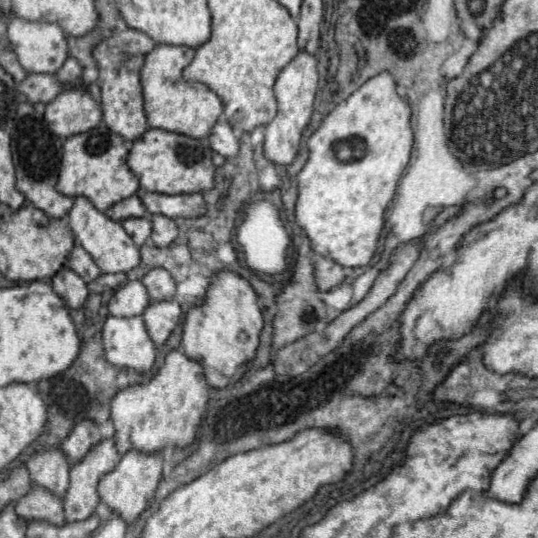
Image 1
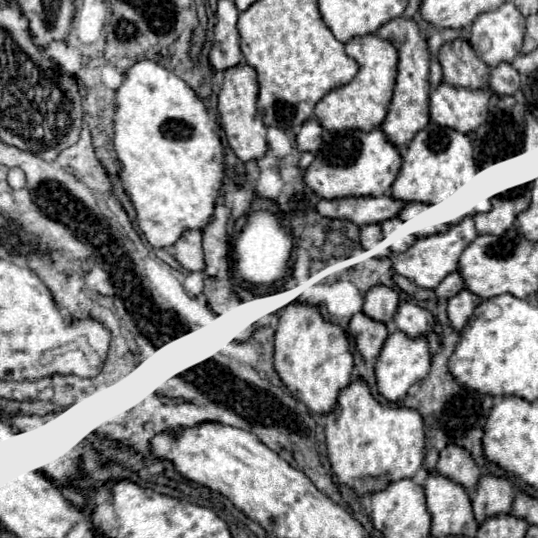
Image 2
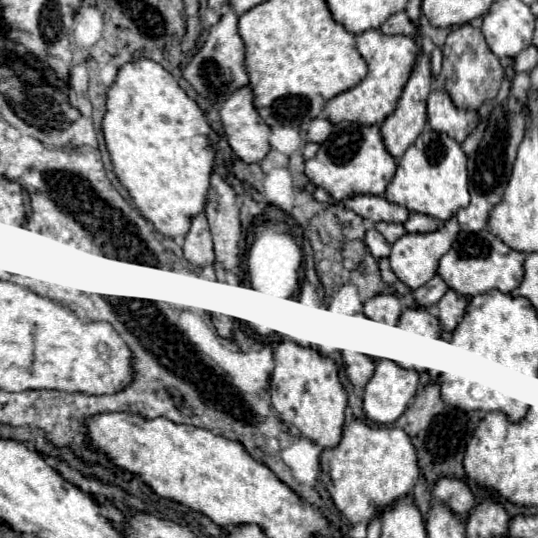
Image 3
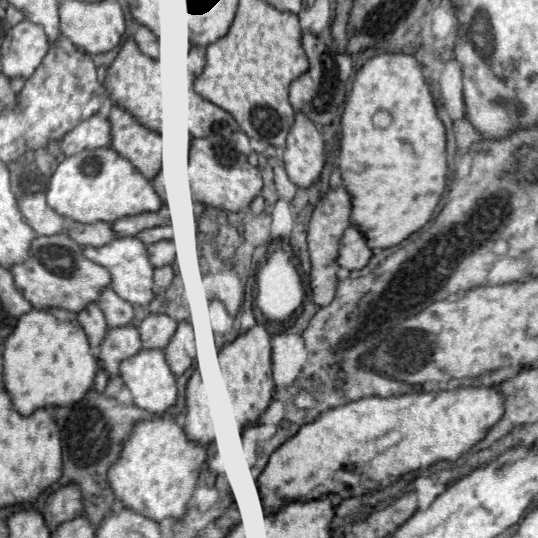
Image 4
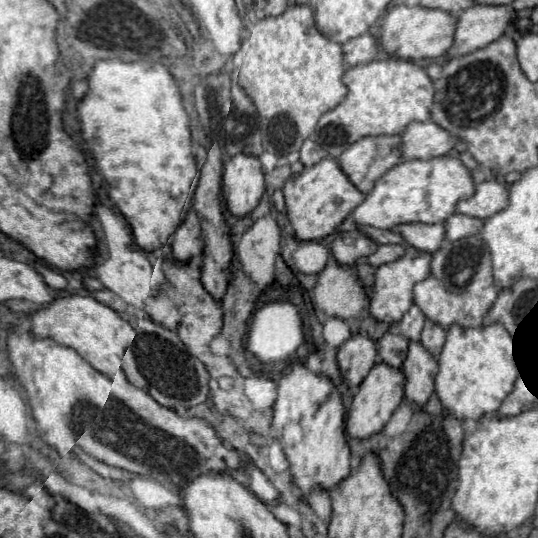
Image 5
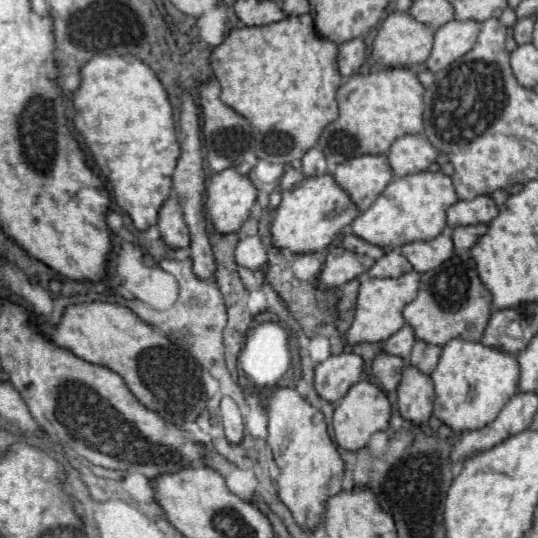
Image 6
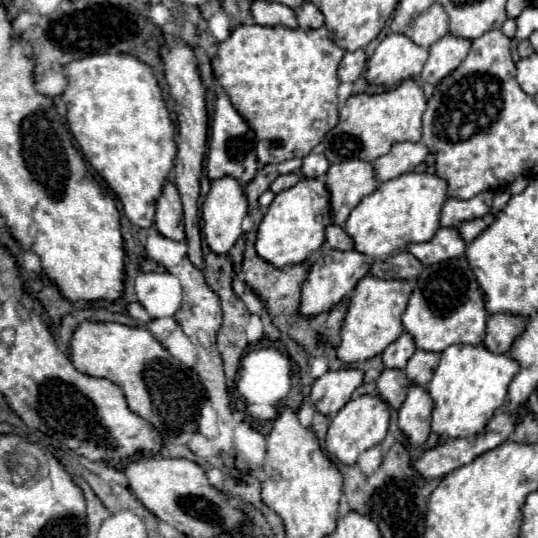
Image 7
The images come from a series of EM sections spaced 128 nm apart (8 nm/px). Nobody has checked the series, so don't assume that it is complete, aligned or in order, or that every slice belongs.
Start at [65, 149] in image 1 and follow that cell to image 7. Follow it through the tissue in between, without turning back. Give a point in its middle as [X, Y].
[404, 209]

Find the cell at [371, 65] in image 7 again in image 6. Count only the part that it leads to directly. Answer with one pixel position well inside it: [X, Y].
[404, 41]

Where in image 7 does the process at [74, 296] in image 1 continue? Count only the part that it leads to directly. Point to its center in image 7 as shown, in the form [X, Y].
[421, 366]

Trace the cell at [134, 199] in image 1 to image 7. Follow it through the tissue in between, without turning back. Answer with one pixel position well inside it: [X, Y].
[469, 230]

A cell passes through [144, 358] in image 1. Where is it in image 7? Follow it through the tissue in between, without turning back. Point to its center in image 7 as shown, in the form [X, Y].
[362, 424]

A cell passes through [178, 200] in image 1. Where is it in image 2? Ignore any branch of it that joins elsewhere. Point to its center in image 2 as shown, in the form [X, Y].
[367, 209]

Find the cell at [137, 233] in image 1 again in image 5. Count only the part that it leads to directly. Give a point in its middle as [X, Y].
[349, 246]

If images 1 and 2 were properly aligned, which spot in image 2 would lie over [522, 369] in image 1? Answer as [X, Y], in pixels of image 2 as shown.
[12, 365]

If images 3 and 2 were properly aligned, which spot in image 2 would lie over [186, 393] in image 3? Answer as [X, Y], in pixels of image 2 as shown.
[194, 387]

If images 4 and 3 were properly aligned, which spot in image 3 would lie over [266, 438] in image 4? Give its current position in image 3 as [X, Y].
[281, 462]

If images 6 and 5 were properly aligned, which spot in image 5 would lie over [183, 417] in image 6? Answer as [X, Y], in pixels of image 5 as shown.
[185, 414]

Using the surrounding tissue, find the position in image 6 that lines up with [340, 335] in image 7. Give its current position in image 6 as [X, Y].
[335, 329]

